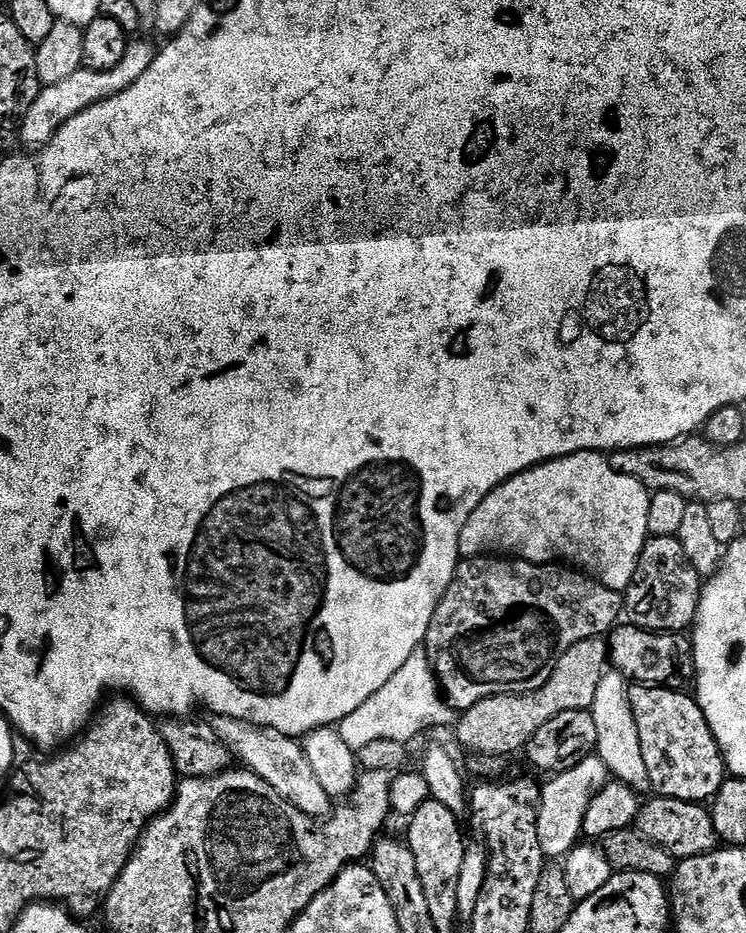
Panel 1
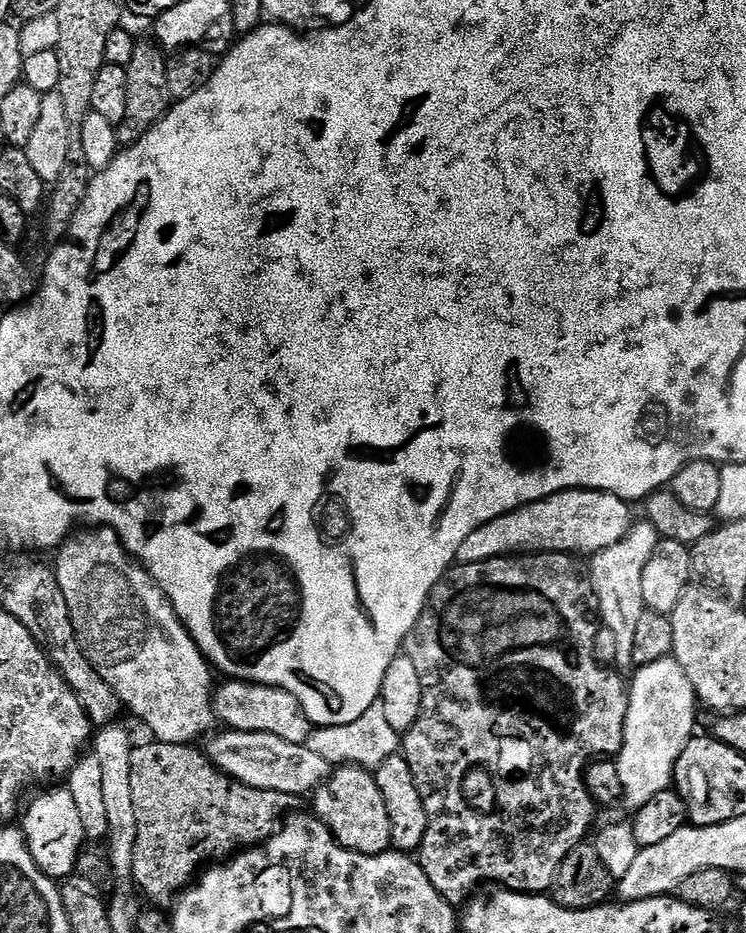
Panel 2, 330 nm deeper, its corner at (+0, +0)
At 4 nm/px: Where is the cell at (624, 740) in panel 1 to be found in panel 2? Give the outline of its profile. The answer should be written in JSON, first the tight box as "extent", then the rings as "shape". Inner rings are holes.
{"extent":[591,522,661,665],"shape":[[[636,522],[622,538],[622,542],[614,542],[614,546],[591,557],[592,584],[596,588],[596,596],[600,599],[602,624],[603,627],[614,630],[618,638],[618,656],[615,661],[617,665],[633,663],[638,622],[646,611],[642,594],[643,575],[646,574],[646,564],[650,562],[661,539],[660,531],[655,525],[649,522]]]}

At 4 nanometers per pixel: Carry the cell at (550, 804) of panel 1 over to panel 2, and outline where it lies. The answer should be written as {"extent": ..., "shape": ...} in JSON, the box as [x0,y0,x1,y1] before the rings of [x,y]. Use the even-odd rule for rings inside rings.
{"extent":[618,656,698,805],"shape":[[[672,656],[639,665],[635,670],[636,677],[630,680],[624,745],[618,753],[618,765],[627,799],[642,805],[654,794],[673,787],[676,763],[697,731],[698,701],[686,670]]]}

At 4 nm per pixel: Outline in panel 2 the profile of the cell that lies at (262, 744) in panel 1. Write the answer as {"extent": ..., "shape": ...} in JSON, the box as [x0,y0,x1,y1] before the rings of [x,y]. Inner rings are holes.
{"extent":[54,526,218,744],"shape":[[[96,526],[85,536],[79,534],[73,535],[64,541],[55,553],[56,564],[54,563],[54,571],[58,578],[58,586],[62,586],[62,594],[66,594],[66,606],[70,606],[70,618],[74,622],[74,630],[78,634],[78,642],[80,648],[86,654],[86,658],[90,658],[90,662],[98,670],[98,674],[111,688],[118,694],[121,705],[125,709],[128,708],[153,732],[155,739],[162,744],[186,744],[196,742],[203,732],[211,733],[213,731],[212,723],[218,720],[218,712],[214,707],[214,684],[212,688],[213,669],[210,667],[207,658],[200,652],[200,647],[196,645],[195,638],[189,634],[188,627],[180,621],[180,616],[176,612],[176,608],[168,600],[168,596],[164,593],[160,583],[157,582],[144,568],[136,557],[128,552],[127,548],[120,541],[120,535],[109,526]]]}

